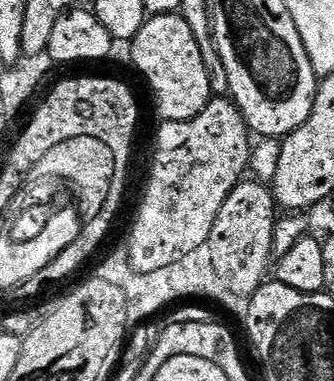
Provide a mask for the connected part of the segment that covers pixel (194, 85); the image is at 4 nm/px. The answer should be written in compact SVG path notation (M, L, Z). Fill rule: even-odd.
M152 16L142 35L139 35L139 39L129 46L129 52L131 52L131 58L136 68L149 82L149 86L155 94L160 114L171 124L194 120L208 109L210 105L208 102L213 98L207 56L205 52L202 52L197 37L197 32L191 28L183 16L160 18Z

